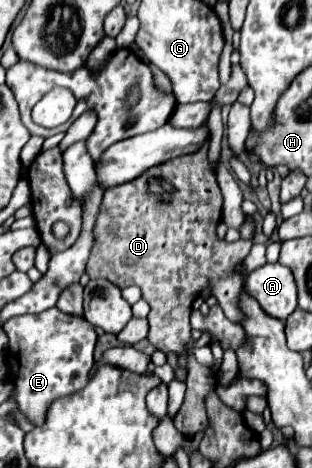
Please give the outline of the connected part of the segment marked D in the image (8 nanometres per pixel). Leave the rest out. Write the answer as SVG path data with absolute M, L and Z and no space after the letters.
M208 144L190 156L168 160L166 164L146 170L132 182L106 190L94 228L96 244L86 268L90 278L104 278L120 288L126 288L130 284L142 288L142 296L152 308L148 314L148 340L158 350L162 350L164 354L182 354L184 346L190 346L186 400L174 418L174 426L186 438L192 438L196 432L208 426L204 396L216 384L212 370L200 366L192 356L192 302L204 288L210 286L226 318L232 322L242 322L244 312L238 306L242 276L234 272L234 266L244 260L252 248L250 240L230 244L216 236L222 194L216 176L208 166L206 154Z

